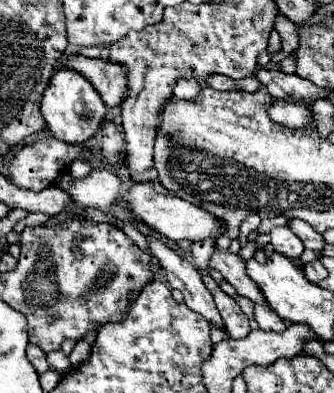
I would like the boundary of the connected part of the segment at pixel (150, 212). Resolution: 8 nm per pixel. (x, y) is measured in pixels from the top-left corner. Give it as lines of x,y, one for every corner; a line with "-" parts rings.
157,180
133,184
133,188
123,196
123,202
133,212
135,218
139,218
147,226
155,228
161,236
175,240
175,242
179,242
179,240
191,240
191,242
217,240
221,234
227,232
225,222
215,218
211,212
189,204
187,200
179,200
179,196
173,196
173,192
163,188

